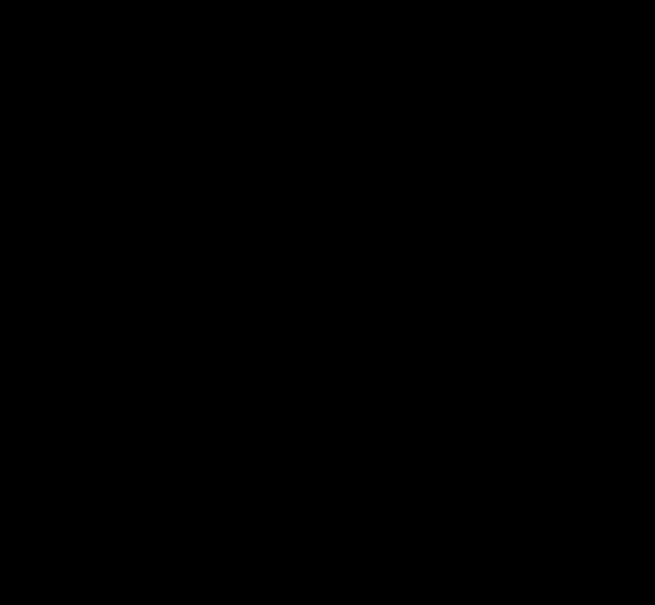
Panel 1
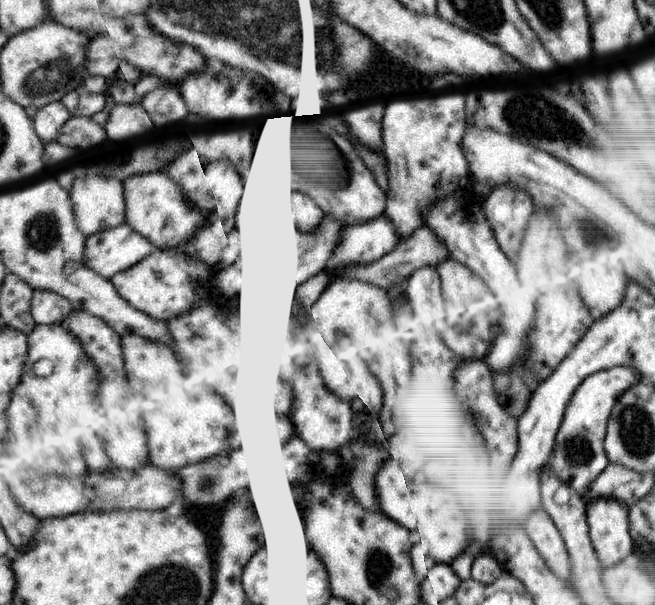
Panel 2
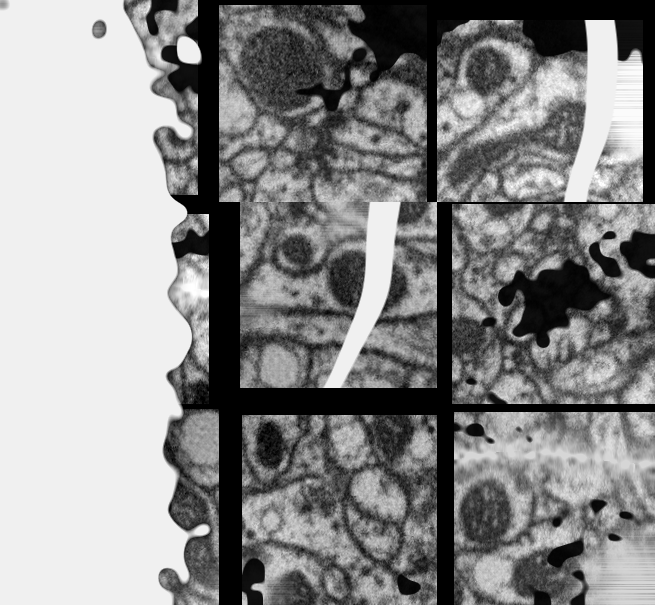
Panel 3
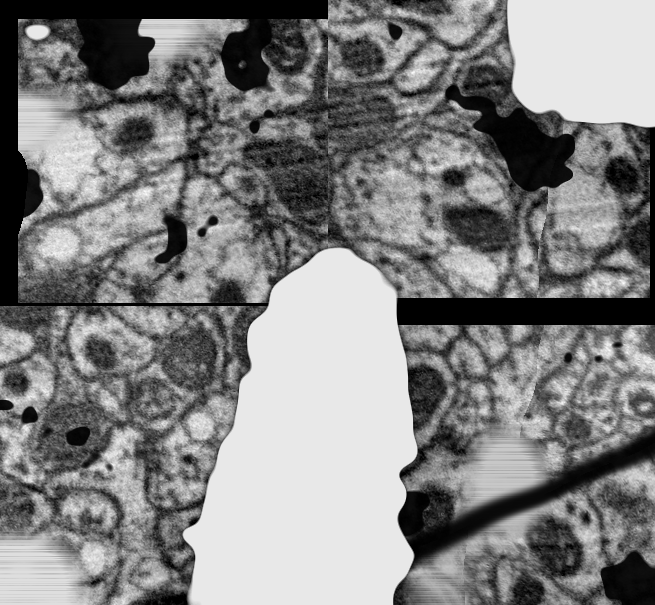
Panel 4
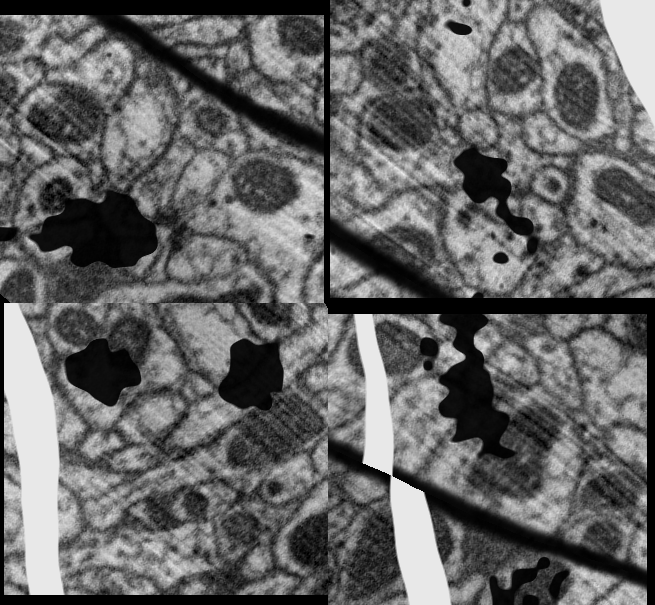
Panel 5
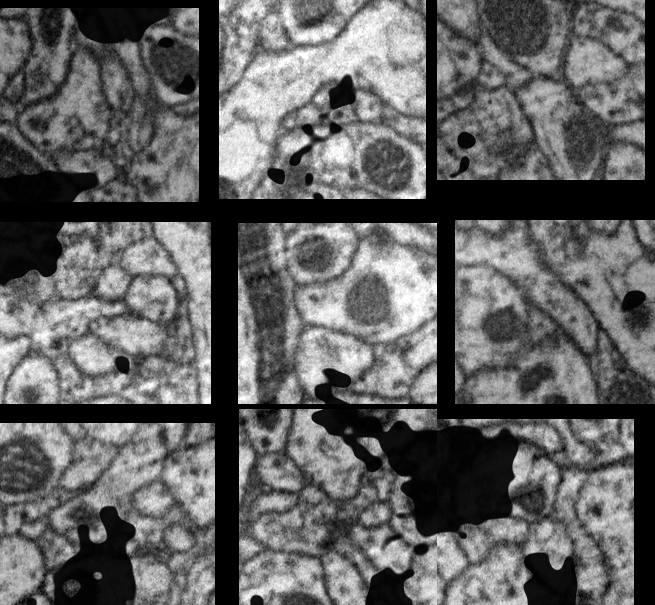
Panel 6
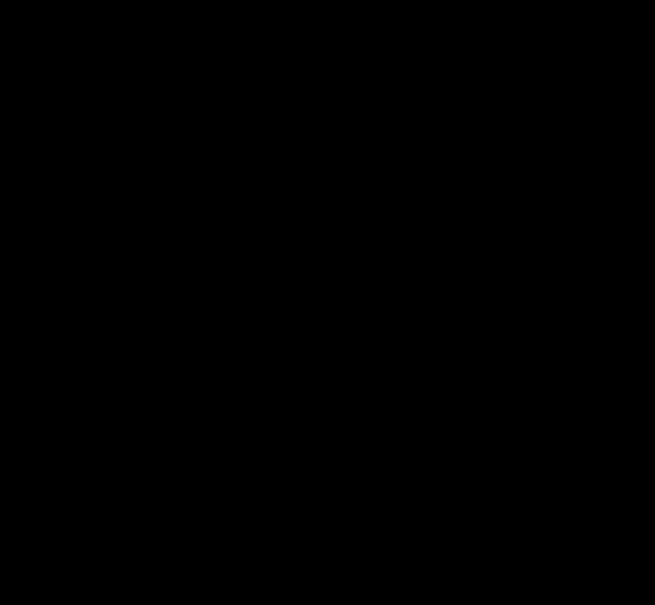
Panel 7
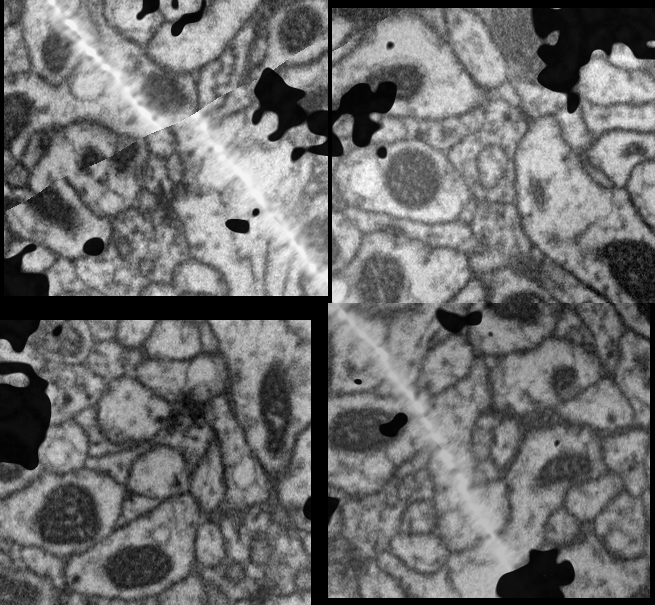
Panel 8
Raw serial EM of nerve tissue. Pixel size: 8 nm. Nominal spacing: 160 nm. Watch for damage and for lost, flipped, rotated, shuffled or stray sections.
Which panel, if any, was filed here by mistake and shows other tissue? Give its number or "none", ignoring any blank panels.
2

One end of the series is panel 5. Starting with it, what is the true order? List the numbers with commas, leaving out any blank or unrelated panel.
5, 4, 6, 8, 3

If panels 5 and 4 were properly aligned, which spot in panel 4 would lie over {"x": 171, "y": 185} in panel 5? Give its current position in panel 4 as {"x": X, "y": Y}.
{"x": 120, "y": 324}

